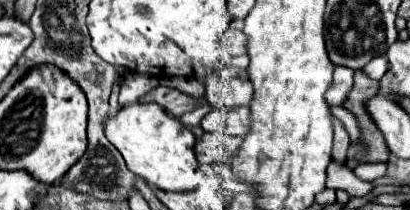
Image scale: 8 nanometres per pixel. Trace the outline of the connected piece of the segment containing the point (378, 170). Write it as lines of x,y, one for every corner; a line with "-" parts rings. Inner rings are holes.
368,163
366,169
354,169
356,177
364,179
364,181
376,181
378,177
384,177
386,173
386,165
384,163

